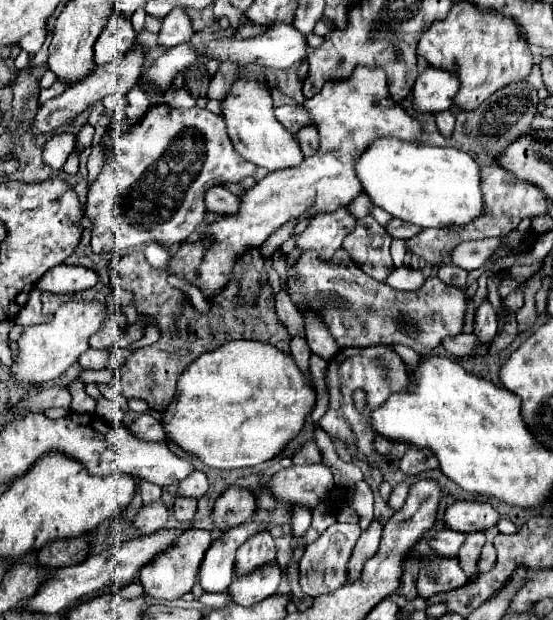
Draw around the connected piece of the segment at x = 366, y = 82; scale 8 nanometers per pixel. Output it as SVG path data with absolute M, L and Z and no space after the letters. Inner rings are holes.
M357 66L351 78L325 82L319 94L303 100L303 106L319 132L319 150L313 156L305 156L299 166L275 170L263 180L257 180L253 188L239 196L241 204L235 214L225 214L207 226L203 236L213 244L205 252L197 274L187 280L189 284L197 286L207 300L225 288L233 274L237 256L245 254L249 248L259 248L283 224L289 220L301 222L321 212L339 210L359 196L361 184L353 174L353 162L357 162L357 154L361 154L371 140L383 136L417 140L421 136L419 122L389 98L385 72L379 68Z

